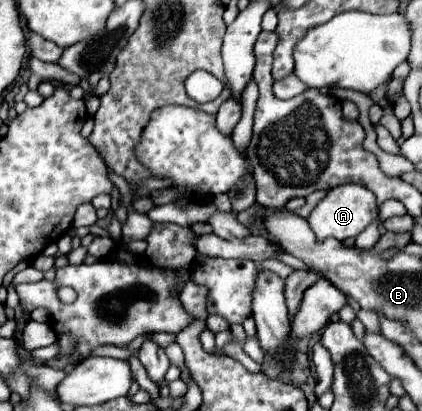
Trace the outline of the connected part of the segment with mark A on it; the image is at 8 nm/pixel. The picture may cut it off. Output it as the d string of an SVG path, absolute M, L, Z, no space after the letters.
M346 183L346 185L334 187L314 207L314 211L308 217L308 223L318 239L334 237L338 241L344 241L348 237L356 237L358 233L362 233L376 217L378 217L378 203L376 203L376 197L372 195L372 191L366 189L364 185L358 185L358 183Z

